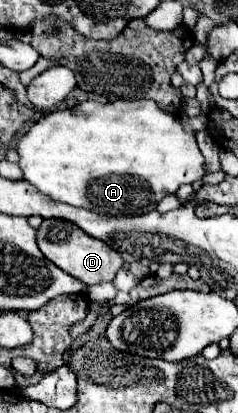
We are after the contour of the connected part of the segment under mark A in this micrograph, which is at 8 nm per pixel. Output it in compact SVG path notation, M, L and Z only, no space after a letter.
M151 99L97 103L83 101L71 109L43 115L19 141L19 167L25 179L41 193L55 201L91 209L101 215L143 215L157 203L173 195L183 183L195 183L205 175L205 157L201 155L195 135L185 131L179 117L165 113Z

